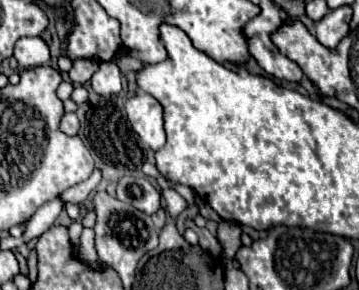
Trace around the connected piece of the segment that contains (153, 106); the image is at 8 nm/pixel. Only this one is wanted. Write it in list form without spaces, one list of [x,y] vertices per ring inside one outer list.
[[[137,93],[125,103],[127,119],[131,123],[131,129],[139,135],[139,141],[153,149],[159,151],[165,145],[165,129],[163,129],[163,109],[147,93]]]

